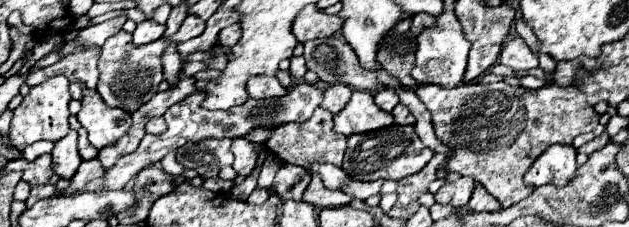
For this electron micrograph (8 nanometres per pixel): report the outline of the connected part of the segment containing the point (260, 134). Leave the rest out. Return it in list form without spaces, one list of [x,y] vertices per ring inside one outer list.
[[[254,128],[254,132],[248,132],[244,138],[254,144],[264,144],[266,136],[270,136],[270,132],[272,132],[272,128]]]

